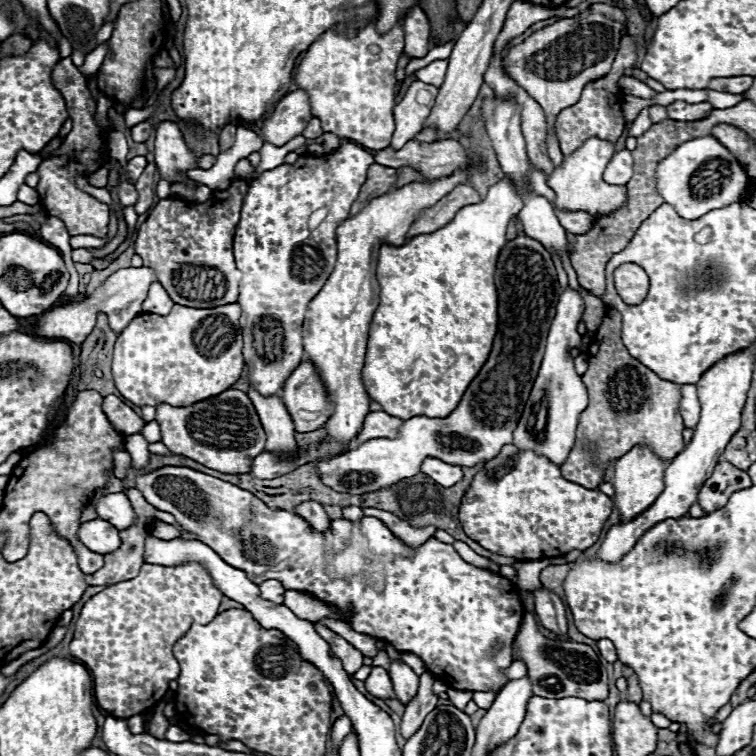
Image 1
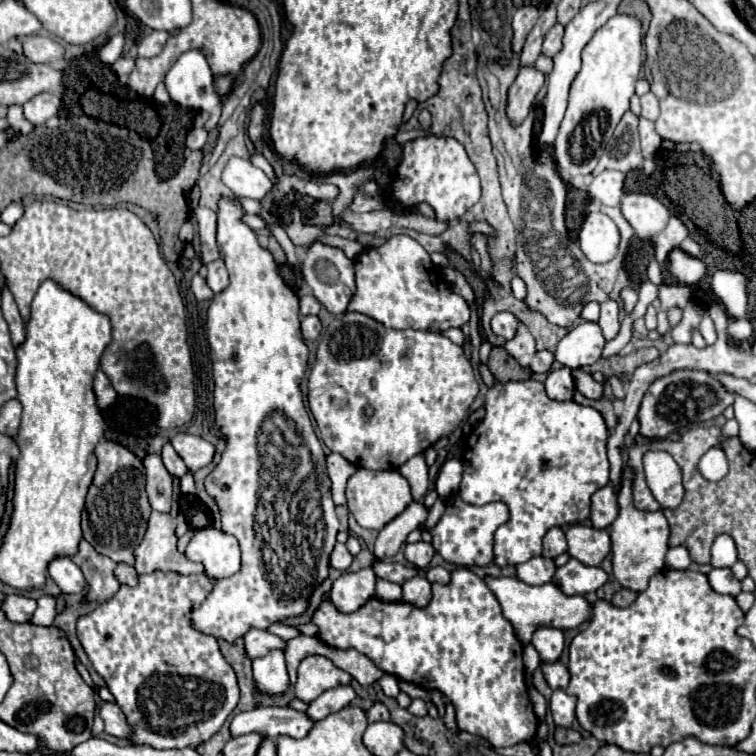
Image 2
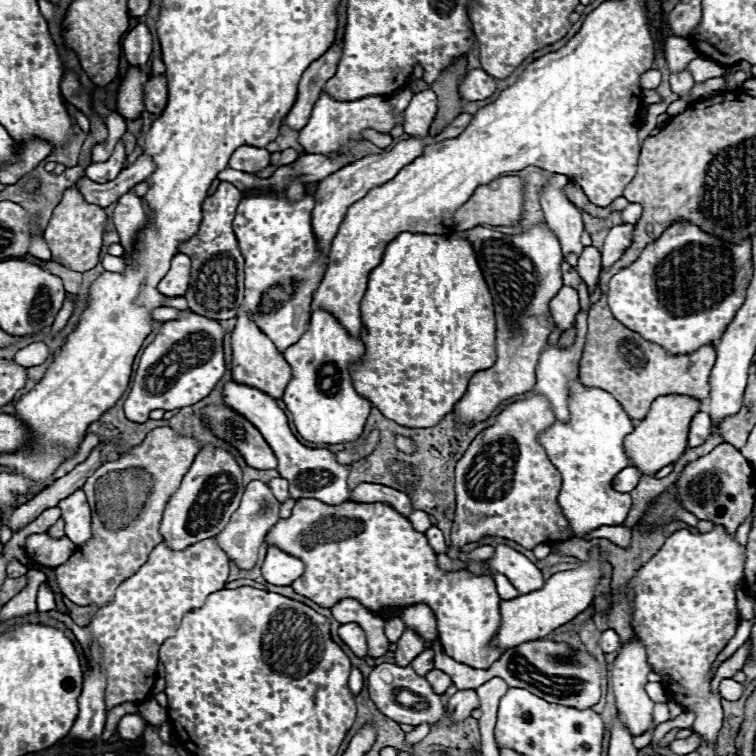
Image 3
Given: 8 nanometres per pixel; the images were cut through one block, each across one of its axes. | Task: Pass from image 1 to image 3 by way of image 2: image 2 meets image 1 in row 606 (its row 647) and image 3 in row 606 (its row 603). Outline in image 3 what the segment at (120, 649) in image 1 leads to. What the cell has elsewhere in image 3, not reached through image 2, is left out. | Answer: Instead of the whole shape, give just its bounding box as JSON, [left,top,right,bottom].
[49,538,228,710]

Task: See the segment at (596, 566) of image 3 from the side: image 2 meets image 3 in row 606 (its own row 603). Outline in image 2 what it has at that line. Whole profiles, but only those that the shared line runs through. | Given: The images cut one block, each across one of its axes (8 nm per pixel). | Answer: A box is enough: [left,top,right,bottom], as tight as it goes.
[484,576,590,646]

